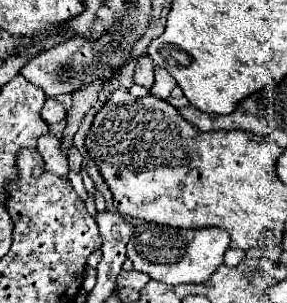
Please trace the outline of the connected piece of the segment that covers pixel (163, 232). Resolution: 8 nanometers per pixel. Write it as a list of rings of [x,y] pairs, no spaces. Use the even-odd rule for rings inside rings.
[[[142,223],[136,227],[134,235],[128,241],[128,259],[134,263],[136,271],[148,273],[152,279],[182,285],[182,283],[202,283],[222,265],[222,257],[228,249],[228,233],[220,227],[202,227],[202,229],[176,229],[164,225]]]

